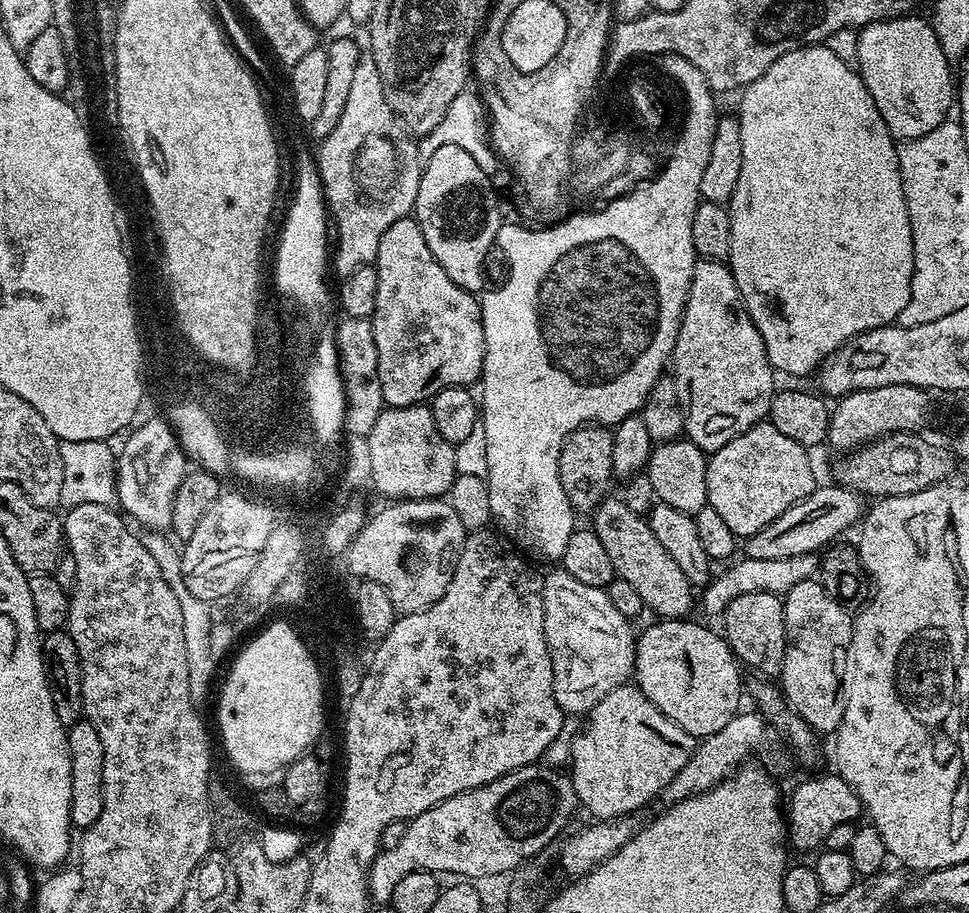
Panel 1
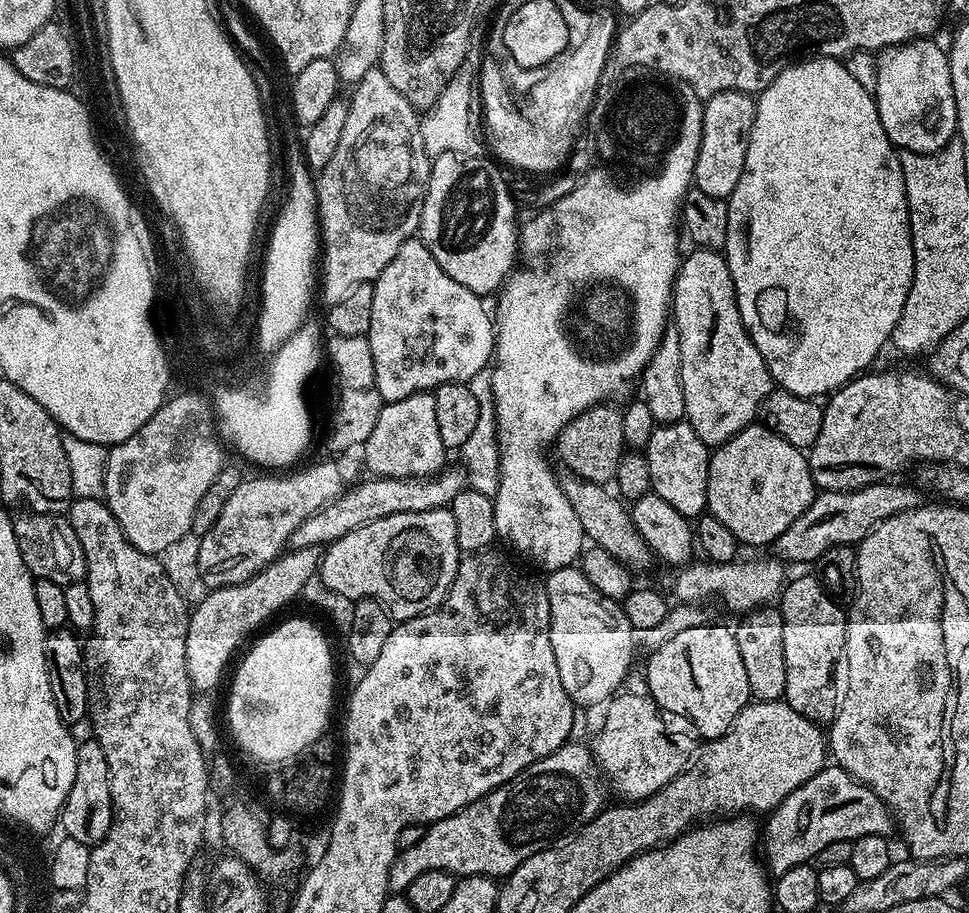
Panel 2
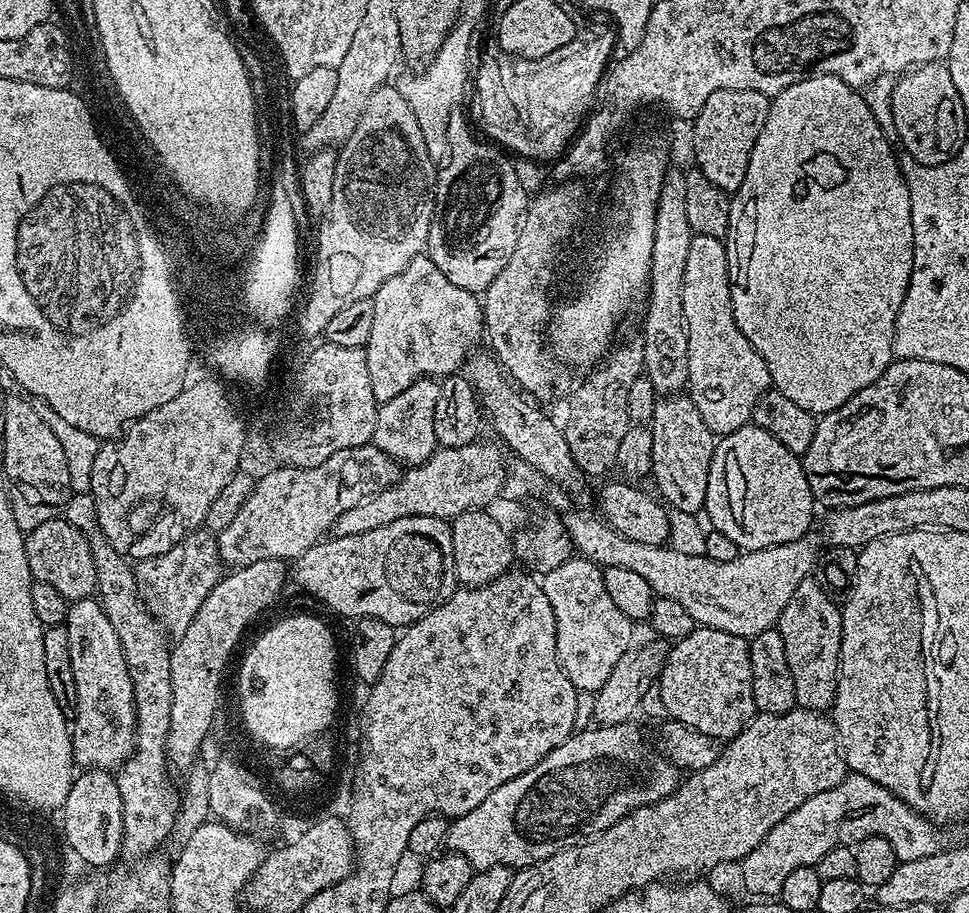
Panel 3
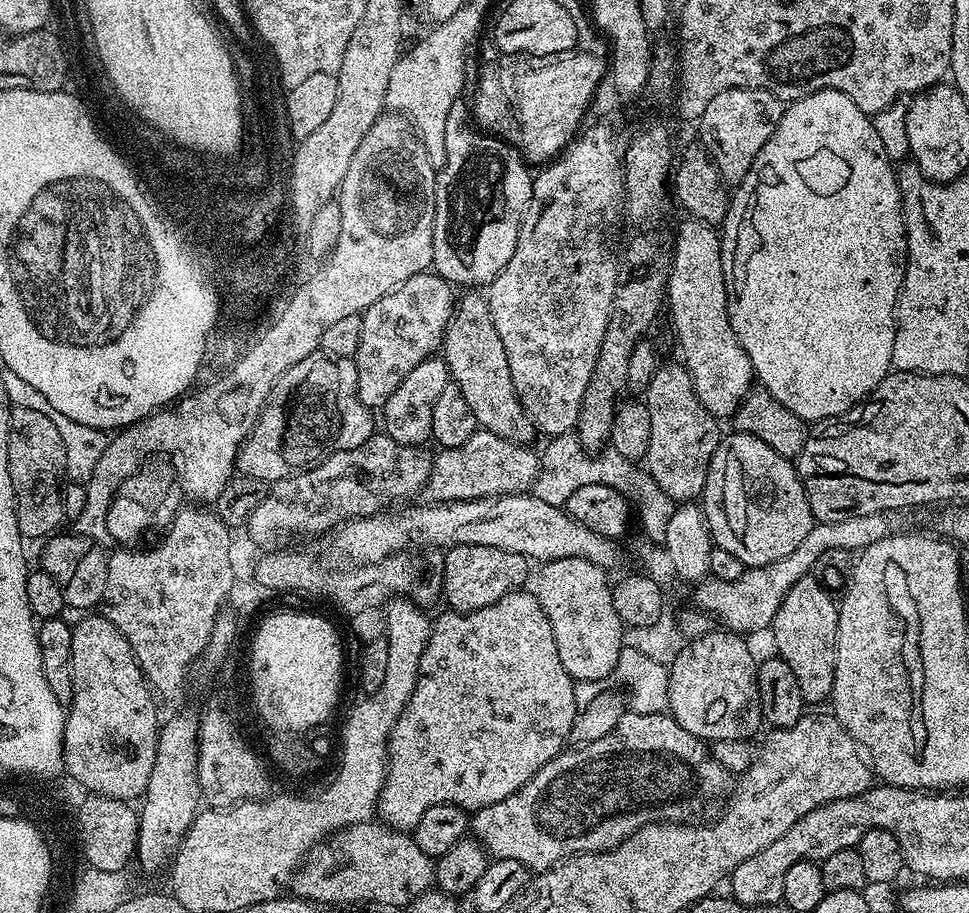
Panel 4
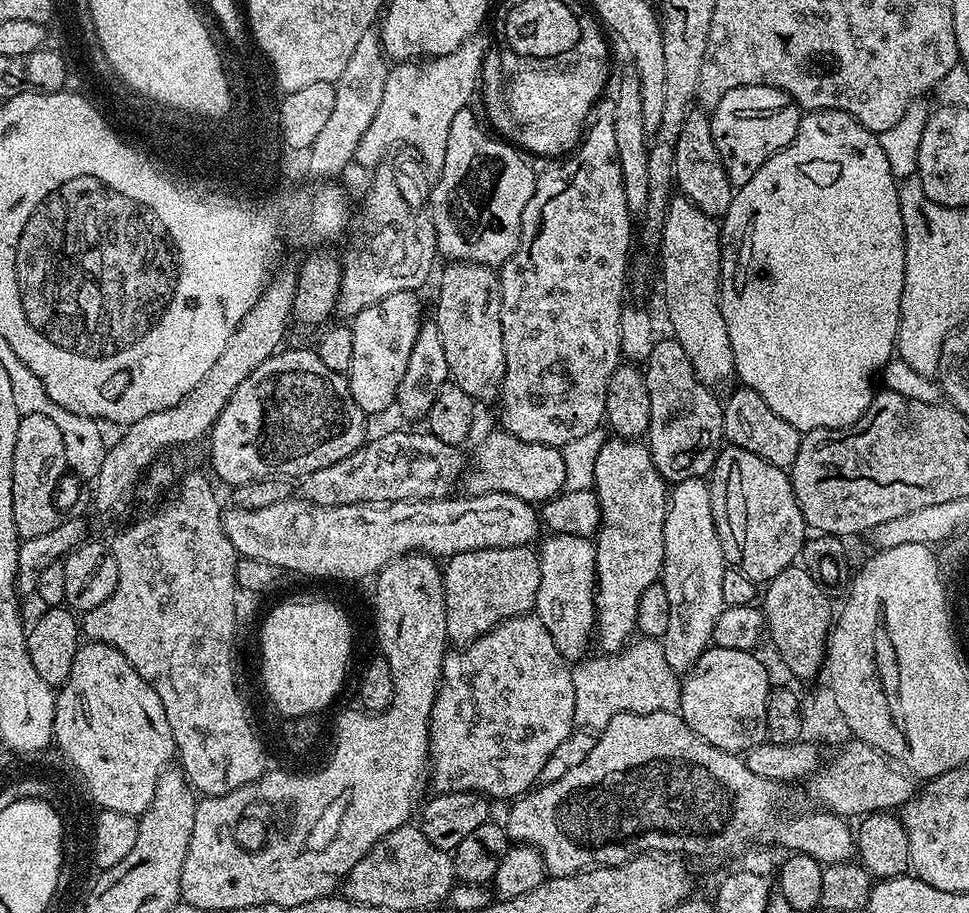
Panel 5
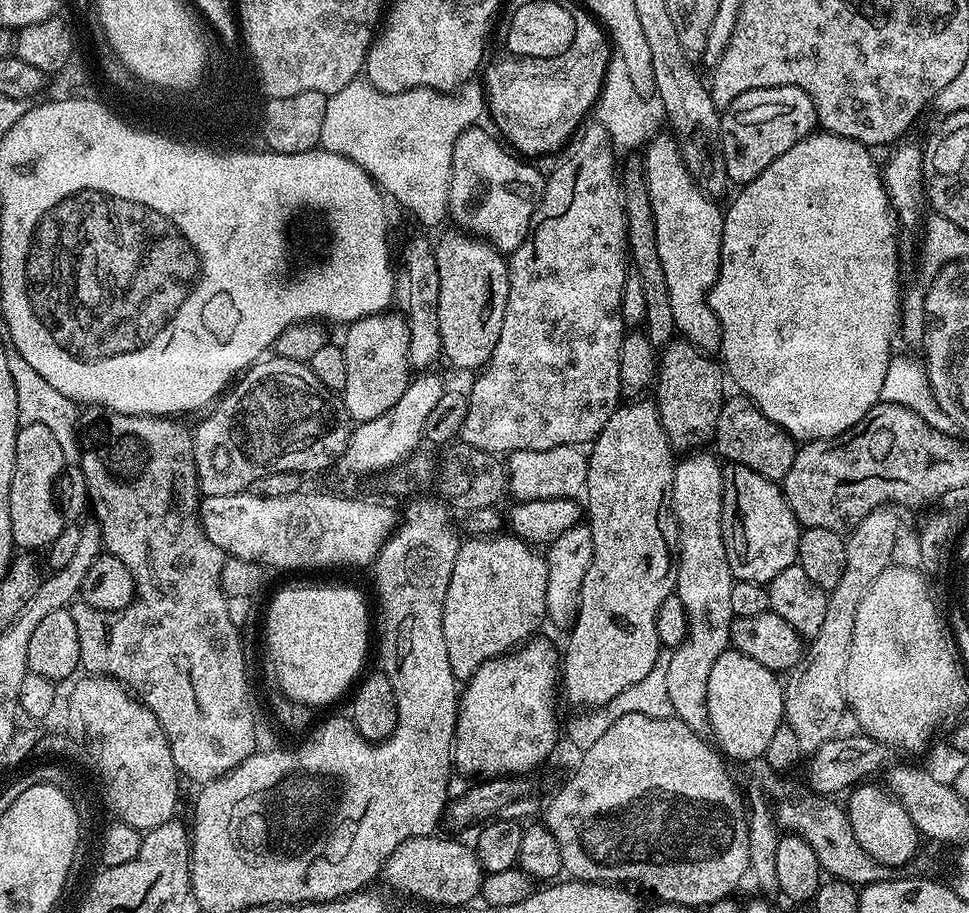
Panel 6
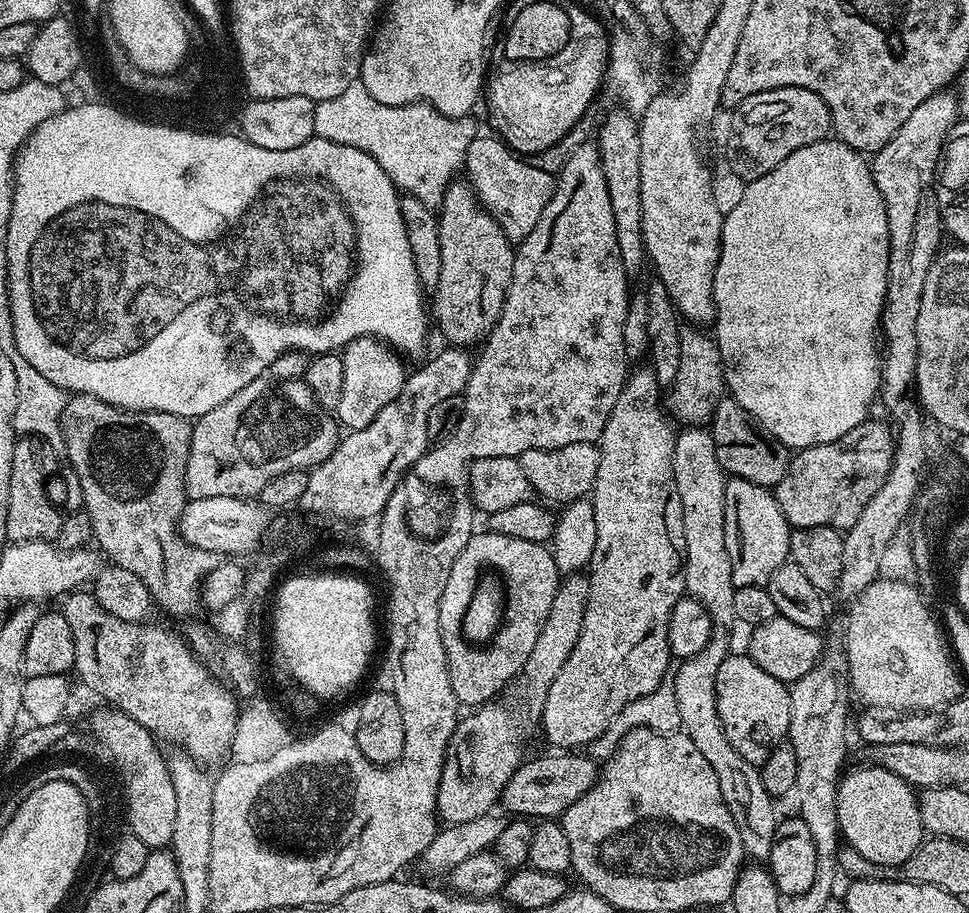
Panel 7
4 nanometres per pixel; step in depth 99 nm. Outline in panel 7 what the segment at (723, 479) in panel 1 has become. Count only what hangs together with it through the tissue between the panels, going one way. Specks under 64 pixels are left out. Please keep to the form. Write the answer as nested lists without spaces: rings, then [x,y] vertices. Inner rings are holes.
[[[731,477],[726,483],[726,554],[730,554],[730,574],[732,583],[737,588],[742,586],[764,586],[768,579],[778,570],[778,566],[789,563],[790,538],[793,529],[786,522],[782,510],[778,506],[773,489],[763,488],[754,482],[746,482],[746,478]]]

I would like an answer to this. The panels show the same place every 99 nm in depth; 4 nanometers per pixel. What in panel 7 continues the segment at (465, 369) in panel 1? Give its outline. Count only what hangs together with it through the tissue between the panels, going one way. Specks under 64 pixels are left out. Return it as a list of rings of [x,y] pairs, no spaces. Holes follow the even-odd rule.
[[[370,336],[350,342],[342,349],[342,355],[342,398],[338,398],[338,406],[334,410],[335,419],[343,427],[345,424],[348,430],[370,426],[370,422],[378,418],[378,410],[382,410],[382,406],[390,406],[390,402],[402,394],[406,379],[405,361],[391,347]]]

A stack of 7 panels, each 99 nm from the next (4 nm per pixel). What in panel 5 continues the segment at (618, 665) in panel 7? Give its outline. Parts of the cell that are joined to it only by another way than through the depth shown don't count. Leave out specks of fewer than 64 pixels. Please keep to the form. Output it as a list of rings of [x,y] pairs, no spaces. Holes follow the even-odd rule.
[[[608,438],[598,451],[598,458],[593,460],[592,464],[594,470],[594,491],[600,503],[600,530],[594,537],[596,546],[596,630],[594,636],[598,641],[598,648],[600,644],[601,649],[599,651],[604,654],[609,654],[619,652],[633,639],[634,633],[637,631],[638,598],[642,598],[642,593],[646,590],[646,586],[655,584],[661,579],[664,570],[664,539],[662,538],[662,530],[664,529],[664,515],[668,509],[669,493],[666,491],[666,481],[658,474],[658,470],[652,461],[652,455],[648,453],[647,443],[641,442],[640,440]]]

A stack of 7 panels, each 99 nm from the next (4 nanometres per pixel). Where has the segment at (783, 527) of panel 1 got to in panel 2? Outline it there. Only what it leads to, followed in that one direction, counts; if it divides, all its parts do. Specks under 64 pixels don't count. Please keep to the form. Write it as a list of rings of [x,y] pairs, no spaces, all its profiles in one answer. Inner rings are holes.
[[[888,483],[867,484],[865,488],[853,488],[851,492],[821,491],[812,505],[778,537],[775,555],[784,562],[793,560],[796,564],[811,565],[834,546],[859,545],[882,520],[907,512],[909,508],[921,507],[919,487]]]

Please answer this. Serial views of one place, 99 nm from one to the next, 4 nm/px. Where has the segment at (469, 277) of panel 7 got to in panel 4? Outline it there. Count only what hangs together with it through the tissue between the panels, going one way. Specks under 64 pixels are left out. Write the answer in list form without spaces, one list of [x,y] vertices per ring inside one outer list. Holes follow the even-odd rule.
[[[468,290],[464,297],[455,301],[452,317],[444,331],[442,358],[448,364],[448,375],[451,383],[462,390],[462,398],[466,398],[470,410],[474,414],[477,425],[485,432],[498,434],[498,438],[506,438],[515,444],[531,445],[532,439],[538,436],[536,426],[526,414],[518,394],[514,390],[514,382],[510,378],[510,362],[506,362],[506,350],[502,346],[502,338],[498,338],[498,330],[494,330],[494,322],[490,318],[490,306],[487,295],[476,290]]]

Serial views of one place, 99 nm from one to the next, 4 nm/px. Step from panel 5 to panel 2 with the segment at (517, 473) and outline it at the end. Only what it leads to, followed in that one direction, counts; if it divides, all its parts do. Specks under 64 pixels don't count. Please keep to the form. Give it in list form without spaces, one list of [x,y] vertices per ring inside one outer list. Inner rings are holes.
[[[459,467],[450,468],[437,472],[435,476],[423,478],[367,478],[368,480],[362,481],[357,488],[349,487],[340,493],[337,500],[332,500],[314,514],[310,514],[310,518],[306,518],[306,522],[302,522],[302,526],[294,530],[291,547],[320,548],[330,545],[338,538],[350,534],[350,530],[358,530],[370,522],[378,522],[378,518],[390,518],[390,514],[410,514],[414,510],[447,508],[452,499],[466,487],[465,473]]]

